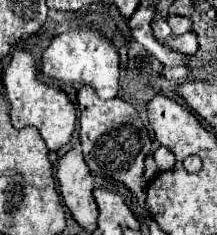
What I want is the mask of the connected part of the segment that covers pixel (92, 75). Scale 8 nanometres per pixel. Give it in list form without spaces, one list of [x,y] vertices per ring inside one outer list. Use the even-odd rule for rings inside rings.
[[[82,26],[56,36],[44,52],[42,72],[50,78],[64,80],[70,84],[90,84],[96,88],[98,96],[108,100],[118,94],[118,68],[120,68],[120,48],[96,26]],[[96,46],[100,54],[96,54]]]

